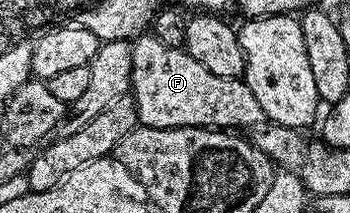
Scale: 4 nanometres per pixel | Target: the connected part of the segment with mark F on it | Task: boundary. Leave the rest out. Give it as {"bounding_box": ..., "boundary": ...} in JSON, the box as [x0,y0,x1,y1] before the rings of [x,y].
{"bounding_box":[130,37,267,131],"boundary":[[[139,37],[137,39],[139,42],[135,41],[132,46],[134,52],[134,71],[130,76],[132,101],[138,108],[138,120],[141,125],[152,128],[205,126],[207,128],[237,128],[242,131],[248,129],[249,126],[261,127],[267,121],[264,108],[260,106],[256,96],[252,96],[252,88],[248,88],[245,80],[228,76],[212,76],[212,72],[208,72],[204,64],[191,58],[185,49],[166,46],[158,37],[149,37]]]}

